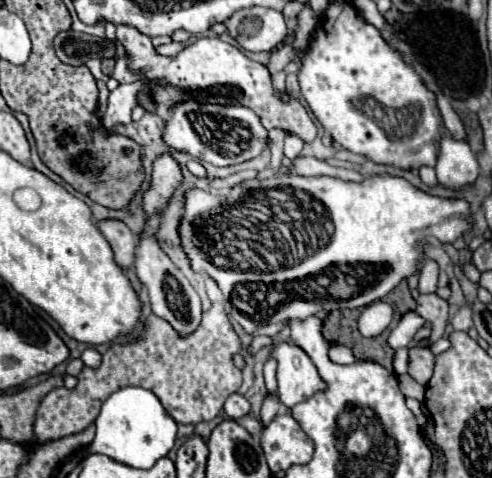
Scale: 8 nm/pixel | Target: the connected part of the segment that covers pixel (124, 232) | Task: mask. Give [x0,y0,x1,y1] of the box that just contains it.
[98,219,136,269]

